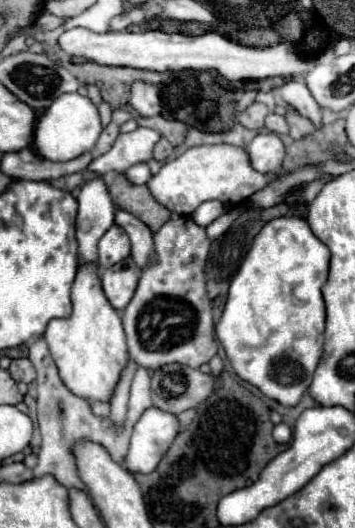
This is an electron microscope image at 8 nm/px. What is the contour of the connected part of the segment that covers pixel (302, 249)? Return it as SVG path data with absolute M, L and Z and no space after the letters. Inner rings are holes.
M282 216L266 222L230 284L224 312L216 324L216 338L232 370L282 406L300 402L322 356L326 312L320 288L328 278L328 266L328 246L312 234L306 220ZM302 286L310 286L310 302L294 302L294 298L302 298Z

